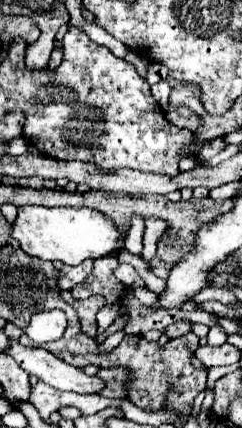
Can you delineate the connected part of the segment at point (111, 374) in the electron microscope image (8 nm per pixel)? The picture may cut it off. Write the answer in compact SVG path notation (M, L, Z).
M113 367L113 369L101 369L97 373L105 381L105 389L101 391L103 397L121 399L127 397L127 381L129 381L129 369L125 367Z

